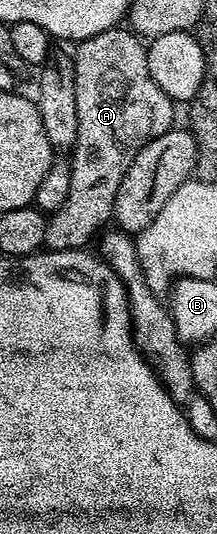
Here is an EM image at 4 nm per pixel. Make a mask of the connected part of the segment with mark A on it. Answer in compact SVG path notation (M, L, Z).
M118 26L80 41L76 48L77 53L72 53L71 59L75 74L75 110L79 114L79 130L77 143L71 152L71 190L67 194L67 202L63 202L61 209L48 217L45 225L44 247L50 252L76 248L85 250L90 247L93 235L94 240L98 235L97 230L103 224L110 223L119 182L123 182L123 174L127 174L135 154L147 146L147 142L159 138L159 134L168 132L175 124L174 101L163 94L155 78L151 78L151 70L147 66L147 48L136 32Z

